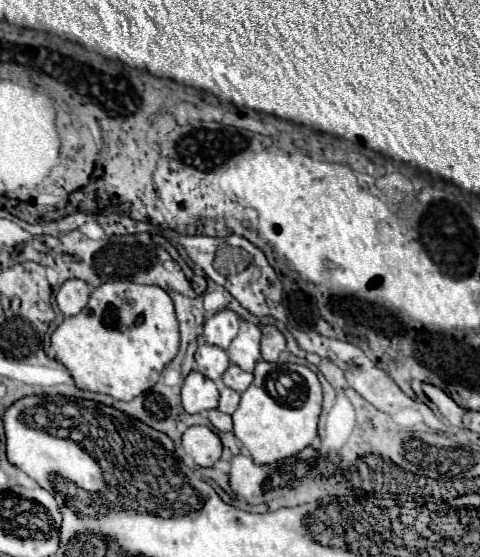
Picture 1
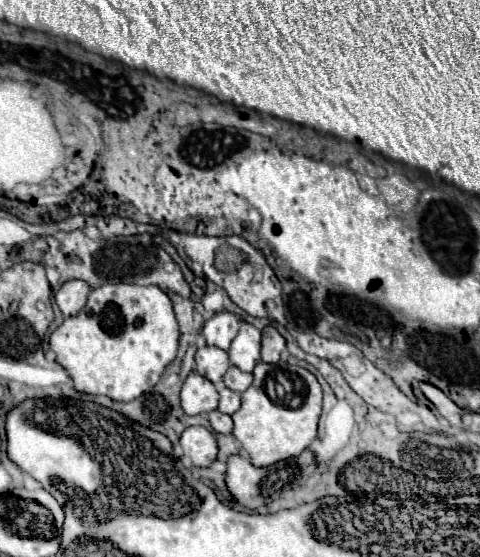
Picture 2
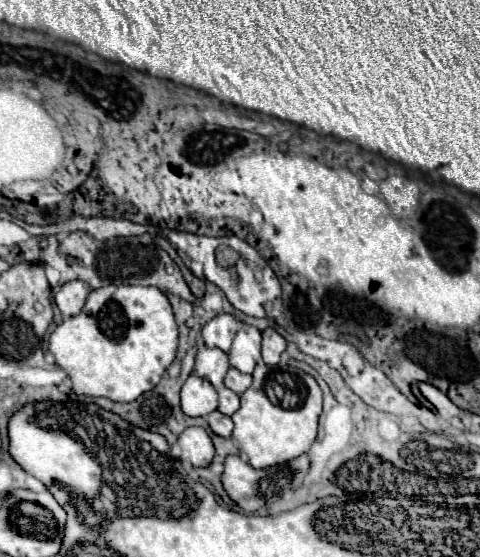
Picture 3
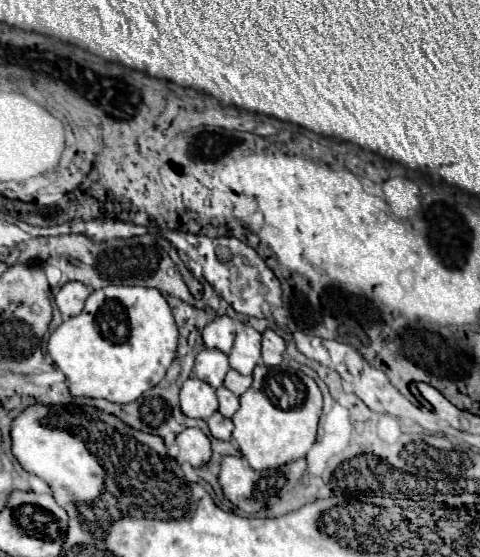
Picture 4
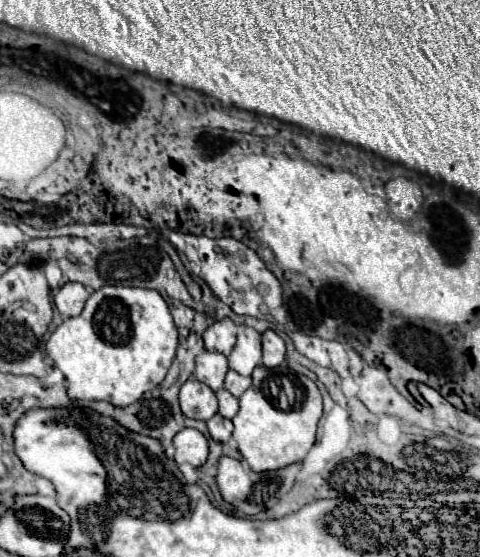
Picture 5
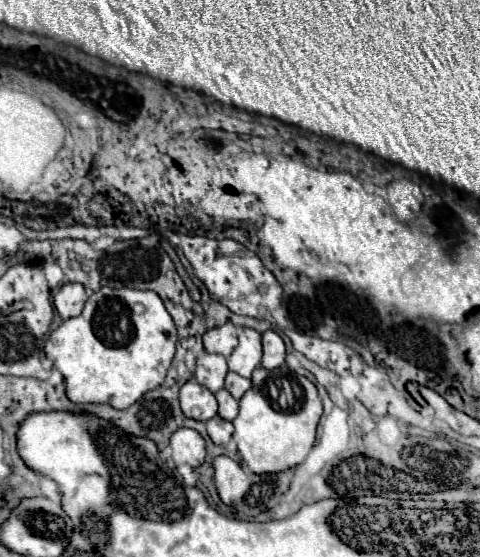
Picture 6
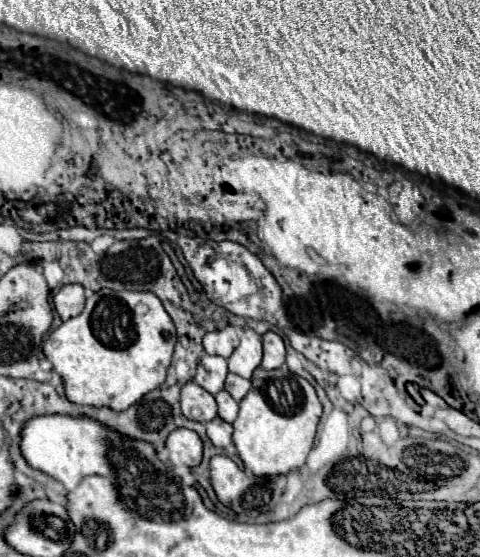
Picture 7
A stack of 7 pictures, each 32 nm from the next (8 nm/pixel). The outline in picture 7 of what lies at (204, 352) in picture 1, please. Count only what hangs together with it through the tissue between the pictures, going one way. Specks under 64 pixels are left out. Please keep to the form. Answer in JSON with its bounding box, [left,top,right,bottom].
[194,354,228,396]

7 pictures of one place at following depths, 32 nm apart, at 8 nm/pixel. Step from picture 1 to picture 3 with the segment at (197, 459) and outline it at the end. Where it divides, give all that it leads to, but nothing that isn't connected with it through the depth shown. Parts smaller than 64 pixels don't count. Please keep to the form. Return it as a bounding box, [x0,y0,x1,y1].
[178,428,214,466]

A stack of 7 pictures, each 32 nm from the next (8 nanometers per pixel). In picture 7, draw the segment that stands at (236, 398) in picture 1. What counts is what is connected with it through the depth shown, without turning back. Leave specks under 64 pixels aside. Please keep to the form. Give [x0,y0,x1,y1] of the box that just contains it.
[214,390,238,424]

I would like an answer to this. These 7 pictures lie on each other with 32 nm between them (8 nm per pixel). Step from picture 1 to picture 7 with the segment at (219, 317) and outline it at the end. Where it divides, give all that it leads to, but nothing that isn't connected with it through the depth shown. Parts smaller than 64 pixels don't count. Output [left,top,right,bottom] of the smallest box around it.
[204,326,240,358]

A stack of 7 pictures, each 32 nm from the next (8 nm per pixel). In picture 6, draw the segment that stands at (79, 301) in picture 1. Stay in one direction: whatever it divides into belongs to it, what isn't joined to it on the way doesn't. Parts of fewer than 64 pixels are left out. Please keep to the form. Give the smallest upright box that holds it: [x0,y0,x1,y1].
[54,284,86,320]

